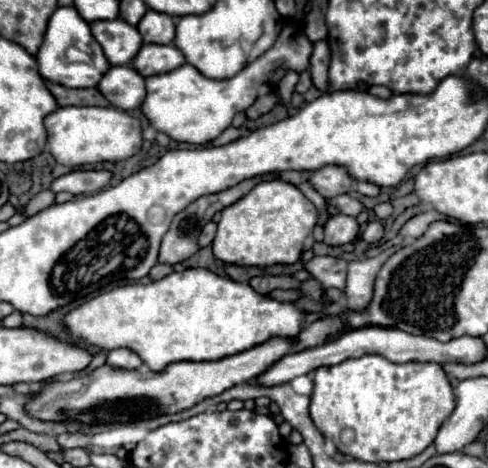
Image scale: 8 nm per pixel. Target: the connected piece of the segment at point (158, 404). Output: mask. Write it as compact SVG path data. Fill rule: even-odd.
M323 319L305 327L297 341L273 337L267 343L261 343L249 351L219 359L219 361L177 361L169 363L163 371L151 371L147 367L141 369L117 369L113 365L101 365L95 371L83 377L55 377L43 383L43 387L33 395L33 399L25 405L25 413L37 421L79 421L85 425L111 425L111 423L133 423L147 421L159 415L181 413L191 409L199 401L219 395L233 385L247 383L259 377L277 357L285 353L301 351L305 347L315 347L327 337L341 331L339 319Z

